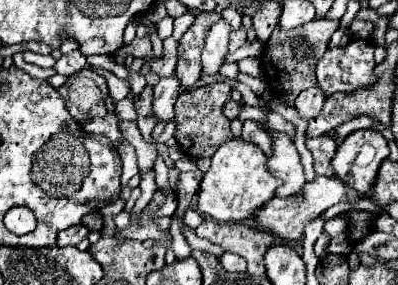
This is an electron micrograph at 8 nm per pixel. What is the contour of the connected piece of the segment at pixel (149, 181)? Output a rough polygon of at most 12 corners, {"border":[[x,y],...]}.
{"border":[[153,172],[141,178],[141,196],[135,200],[133,212],[151,202],[157,186]]}

